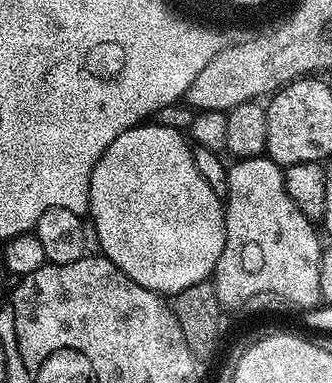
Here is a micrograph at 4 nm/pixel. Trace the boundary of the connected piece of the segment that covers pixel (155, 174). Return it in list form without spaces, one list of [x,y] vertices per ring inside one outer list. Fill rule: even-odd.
[[[139,124],[134,126],[131,130],[126,130],[120,136],[116,136],[116,140],[112,140],[112,144],[108,144],[104,156],[100,156],[100,160],[92,172],[92,180],[90,181],[88,218],[96,228],[98,250],[112,264],[116,264],[116,268],[120,268],[132,280],[136,280],[136,284],[140,284],[149,290],[155,290],[163,296],[179,294],[184,288],[192,288],[192,284],[200,284],[207,281],[213,275],[216,264],[220,260],[220,252],[224,248],[224,240],[226,239],[226,216],[223,199],[216,192],[212,192],[212,188],[208,188],[208,180],[204,180],[204,176],[200,176],[200,172],[196,172],[196,164],[194,163],[191,147],[188,145],[188,142],[186,147],[185,141],[187,142],[187,139],[181,130],[164,128],[157,124]]]

